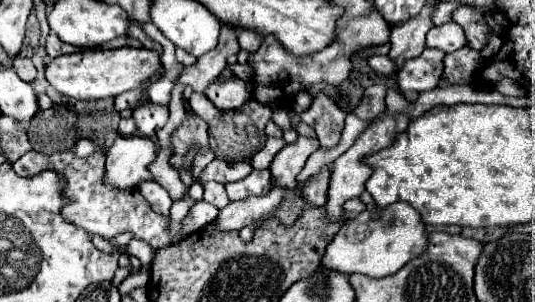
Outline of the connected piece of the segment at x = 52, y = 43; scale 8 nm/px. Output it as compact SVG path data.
M50 33L48 41L46 41L46 51L48 51L48 57L54 59L54 57L60 57L60 55L66 55L66 53L74 53L74 51L80 51L80 49L74 47L74 45L62 43L62 41L58 39L58 35Z

